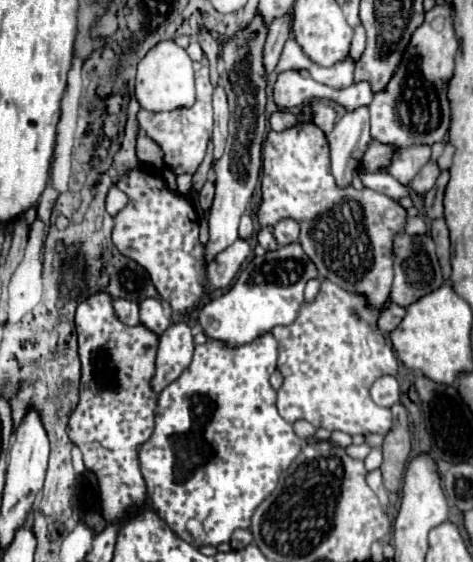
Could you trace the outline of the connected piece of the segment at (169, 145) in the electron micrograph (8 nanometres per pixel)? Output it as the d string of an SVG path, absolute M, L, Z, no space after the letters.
M201 67L195 73L195 85L197 85L197 101L191 107L173 109L167 113L153 113L147 109L139 109L137 113L137 125L149 139L153 139L163 153L163 161L171 167L175 175L181 173L195 173L195 169L201 165L207 149L207 141L211 139L213 129L213 107L211 107L211 95L213 85L209 83L209 69Z

